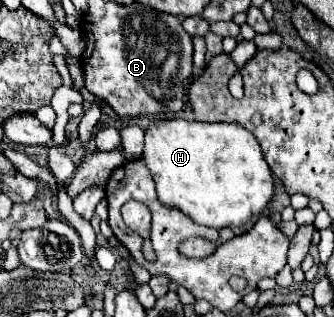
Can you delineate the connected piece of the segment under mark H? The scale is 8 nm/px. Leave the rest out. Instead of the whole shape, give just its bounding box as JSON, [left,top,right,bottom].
[143,118,275,230]

